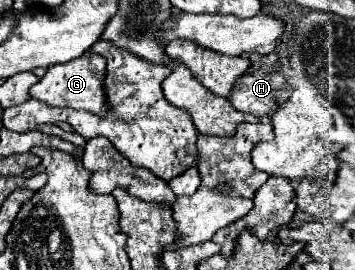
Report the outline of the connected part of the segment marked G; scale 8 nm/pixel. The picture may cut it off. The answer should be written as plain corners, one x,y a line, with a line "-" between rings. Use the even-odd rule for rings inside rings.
87,51
85,55
69,63
47,67
47,73
29,89
29,95
51,107
71,107
71,109
91,111
95,115
105,115
107,105
105,105
103,79
105,79
105,59
101,55

